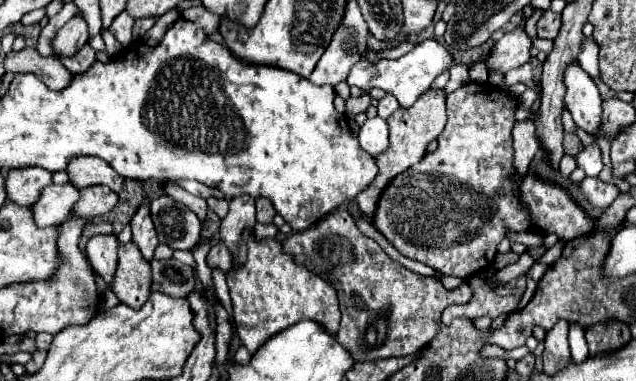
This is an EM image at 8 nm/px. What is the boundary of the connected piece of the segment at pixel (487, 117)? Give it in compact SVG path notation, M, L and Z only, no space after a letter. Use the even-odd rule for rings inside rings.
M467 82L447 96L447 126L441 132L439 146L433 154L425 154L423 160L403 174L399 174L383 192L377 212L375 228L407 258L423 262L441 274L457 278L469 278L477 272L491 268L495 260L497 244L509 232L527 232L531 228L541 232L553 232L563 242L585 236L593 230L595 220L575 202L575 198L555 182L537 178L531 170L521 178L519 198L515 196L515 164L513 164L513 140L511 130L515 126L515 108L519 100L503 94L491 84Z

